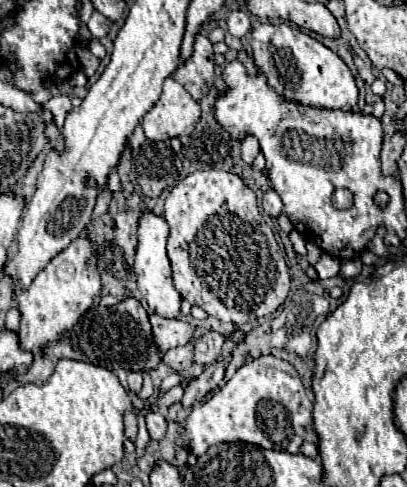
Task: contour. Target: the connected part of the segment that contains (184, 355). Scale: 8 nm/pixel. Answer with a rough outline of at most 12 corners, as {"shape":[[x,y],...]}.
{"shape":[[194,345],[166,351],[162,363],[178,373],[194,363]]}

